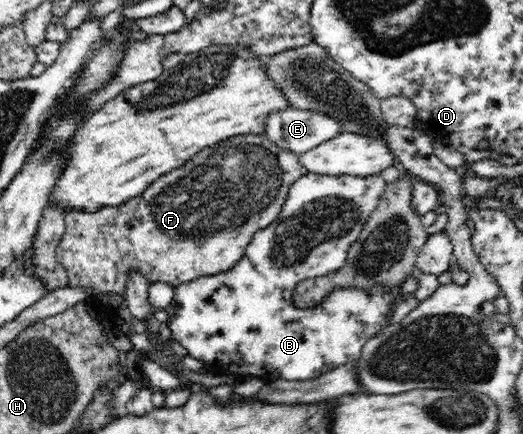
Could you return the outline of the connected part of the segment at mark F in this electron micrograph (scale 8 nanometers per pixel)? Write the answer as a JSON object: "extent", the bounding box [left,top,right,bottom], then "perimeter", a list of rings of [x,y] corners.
{"extent":[55,133,306,305],"perimeter":[[[264,133],[236,135],[235,137],[224,139],[219,143],[214,143],[211,147],[206,147],[206,149],[197,153],[185,165],[162,175],[142,194],[139,194],[136,198],[128,199],[123,205],[105,205],[105,207],[101,207],[97,211],[83,211],[76,207],[67,207],[64,210],[65,233],[61,237],[61,241],[57,243],[55,259],[68,273],[68,286],[81,287],[81,285],[84,285],[84,287],[88,287],[90,289],[90,301],[100,305],[101,300],[97,298],[99,293],[107,293],[107,291],[119,293],[119,295],[125,293],[125,287],[127,287],[127,276],[125,275],[127,275],[129,269],[140,271],[151,284],[155,283],[155,281],[161,281],[163,283],[170,283],[173,287],[181,285],[181,283],[193,281],[193,279],[203,277],[203,275],[215,275],[215,273],[227,271],[227,269],[231,269],[241,259],[246,247],[253,239],[253,234],[269,227],[280,216],[290,185],[293,185],[293,182],[297,181],[303,173],[306,173],[306,171],[300,165],[300,155],[277,146]]]}

